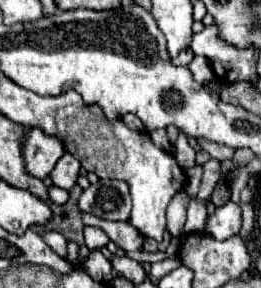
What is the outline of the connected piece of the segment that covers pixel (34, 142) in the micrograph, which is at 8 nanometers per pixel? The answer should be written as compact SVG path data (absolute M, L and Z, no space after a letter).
M31 129L29 137L23 145L23 157L27 163L27 171L37 179L45 179L55 163L63 157L65 147L57 137L45 135L41 129Z

